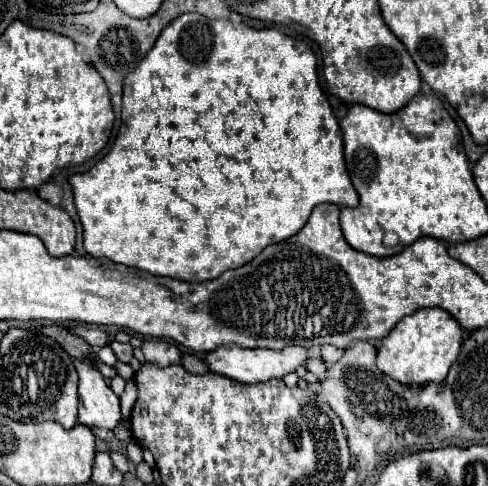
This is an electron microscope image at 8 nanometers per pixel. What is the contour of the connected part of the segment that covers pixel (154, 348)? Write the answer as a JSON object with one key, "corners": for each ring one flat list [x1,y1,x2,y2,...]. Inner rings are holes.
{"corners":[[149,339,141,347,145,361,155,363,159,367,169,367,169,365,179,365,181,363,181,351,175,345,169,345,167,341,159,339]]}

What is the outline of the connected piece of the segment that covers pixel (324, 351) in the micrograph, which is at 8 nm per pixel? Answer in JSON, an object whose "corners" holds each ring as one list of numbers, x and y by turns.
{"corners":[[329,345,321,347,321,359,323,359,323,361,327,361,327,365,333,365,333,361,341,359,341,355,343,355,343,353,345,353,343,349,335,349,335,347,329,347]]}

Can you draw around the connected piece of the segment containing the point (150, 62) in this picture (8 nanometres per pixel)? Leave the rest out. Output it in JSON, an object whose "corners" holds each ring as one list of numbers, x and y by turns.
{"corners":[[185,13,185,15,179,15,175,21,171,21,163,31,161,35,157,37,153,49,147,53,147,57,141,61,141,65,129,73,129,77,125,77,125,89,123,89,123,109,121,109,121,129,119,129,119,135,113,143,113,149,99,161,95,163,95,167,91,167,87,173,81,173,81,175,73,175,69,177,69,185,73,189,73,201,75,201,75,209,77,209,77,215,81,219,81,225,83,225,83,245,85,249,89,251,89,255,93,257,107,257,111,259,113,263,121,263,121,265,127,265,127,267,135,267,135,269,143,269,143,271,149,271,151,275,167,275,167,277,173,277,173,279,181,279,181,281,209,281,209,279,217,279,221,273,229,271,229,269,235,269,235,267,241,267,245,263,249,263,253,257,257,257,267,245,271,243,281,243,285,239,289,239,291,235,295,235,309,219,311,211,315,205,319,203,335,203,335,205,345,205,345,207,357,207,359,205,359,195,355,191,355,187,351,182,349,175,347,175,347,169,345,169,345,161,343,161,343,137,341,137,341,129,339,129,339,123,331,111,331,105,325,97,325,93,321,91,319,87,319,79,317,79,317,59,311,51,309,45,305,45,303,41,295,41,291,39,289,35,277,31,277,29,251,29,247,27,245,23,239,23,239,25,233,25,229,23,227,19,207,19,199,13]]}

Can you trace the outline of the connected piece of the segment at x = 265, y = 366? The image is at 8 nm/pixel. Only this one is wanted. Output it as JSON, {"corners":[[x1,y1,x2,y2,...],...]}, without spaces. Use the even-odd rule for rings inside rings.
{"corners":[[227,345,221,349,215,349,207,353,205,361,209,363,209,369,225,375,229,379,235,379,239,383,259,383,259,381,269,381,269,379,283,379,289,373,295,373,299,367,305,367,305,361,311,357,311,351,299,345,285,347,283,351,273,351,273,349,243,349,237,345]]}

